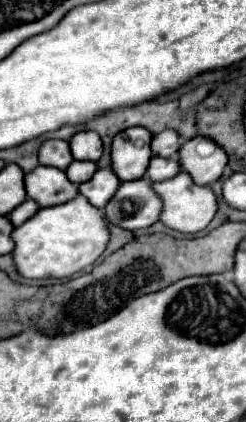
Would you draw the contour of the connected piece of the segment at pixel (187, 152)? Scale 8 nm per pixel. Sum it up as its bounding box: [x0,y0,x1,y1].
[181,137,227,185]

